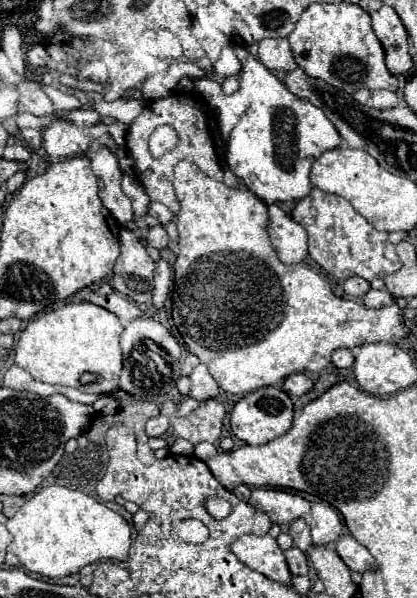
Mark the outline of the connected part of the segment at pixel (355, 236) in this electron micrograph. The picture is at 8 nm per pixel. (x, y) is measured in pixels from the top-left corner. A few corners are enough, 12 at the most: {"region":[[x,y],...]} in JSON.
{"region":[[312,188],[292,218],[336,278],[400,270],[388,234],[338,194]]}

